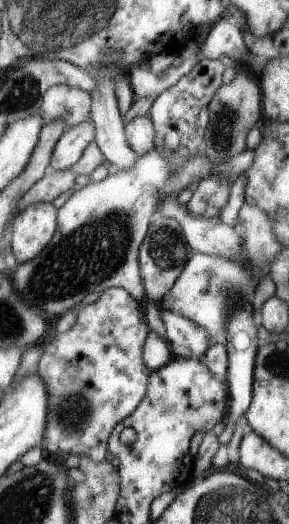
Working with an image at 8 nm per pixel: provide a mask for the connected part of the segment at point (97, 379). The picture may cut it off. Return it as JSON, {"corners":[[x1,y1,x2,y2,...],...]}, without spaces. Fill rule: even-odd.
{"corners":[[123,288,103,290,98,301,79,310,77,321,71,329,58,332,44,345,38,373,46,387,48,408,40,444,51,455,65,459,67,455,75,454,102,462,107,452,109,453,108,439,112,429,130,416,145,397,147,380,152,370,145,366,142,355,150,327,139,307,138,301]]}

